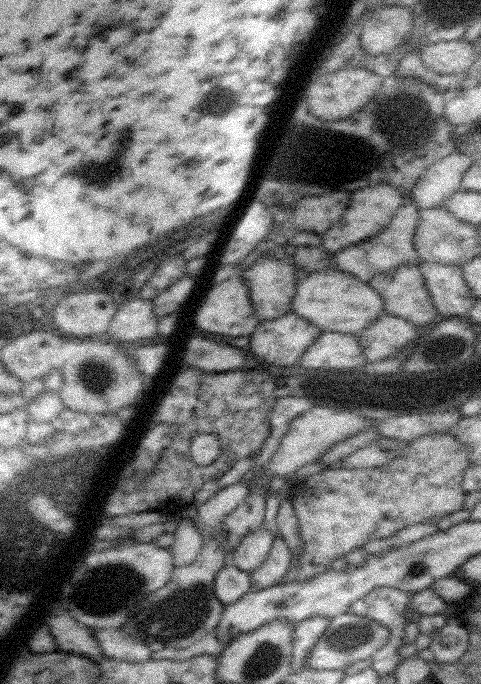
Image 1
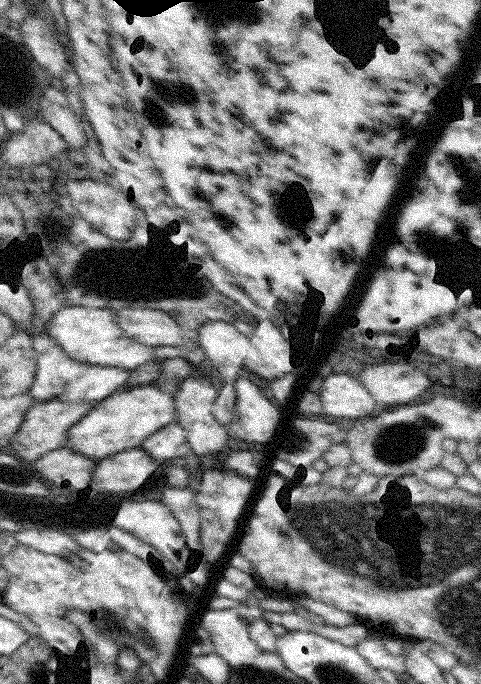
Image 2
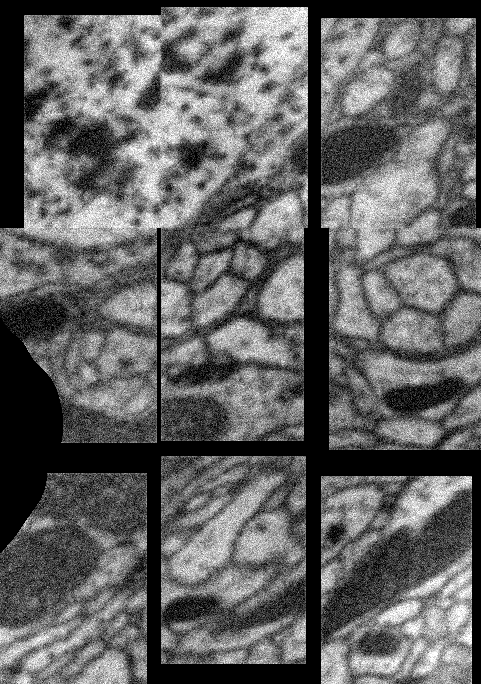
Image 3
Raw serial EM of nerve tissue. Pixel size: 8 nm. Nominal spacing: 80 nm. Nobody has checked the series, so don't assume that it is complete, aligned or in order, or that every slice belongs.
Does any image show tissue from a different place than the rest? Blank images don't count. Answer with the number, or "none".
none

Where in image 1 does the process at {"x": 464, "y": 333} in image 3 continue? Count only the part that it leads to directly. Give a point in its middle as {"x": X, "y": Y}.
{"x": 387, "y": 333}

